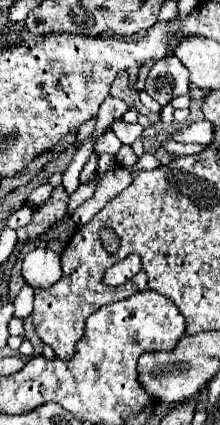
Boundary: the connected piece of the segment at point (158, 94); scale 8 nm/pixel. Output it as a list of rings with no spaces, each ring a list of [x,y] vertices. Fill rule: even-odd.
[[[166,56],[148,72],[144,92],[150,94],[160,106],[166,106],[172,98],[186,94],[190,84],[190,74],[176,56]]]

